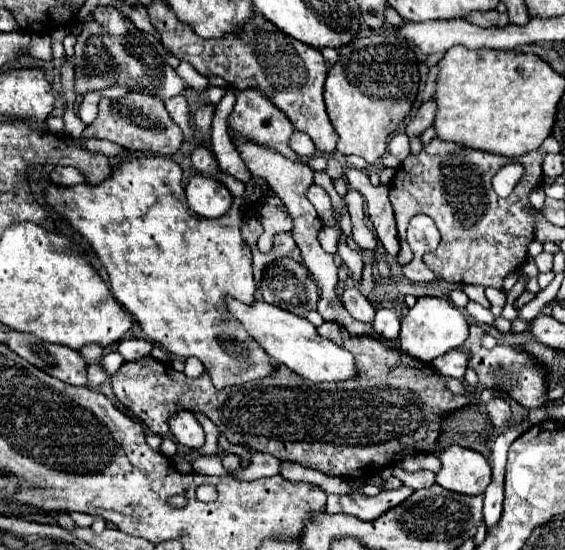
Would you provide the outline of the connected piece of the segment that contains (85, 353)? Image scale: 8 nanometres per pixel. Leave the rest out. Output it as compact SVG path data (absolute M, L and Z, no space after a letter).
M88 345L88 347L82 347L80 353L82 353L82 357L84 357L88 363L92 363L92 361L96 361L96 357L104 355L104 347L102 347L102 345Z

